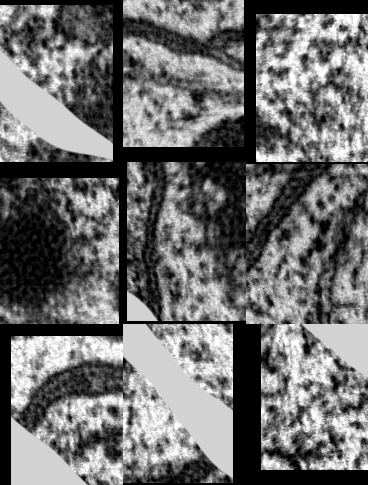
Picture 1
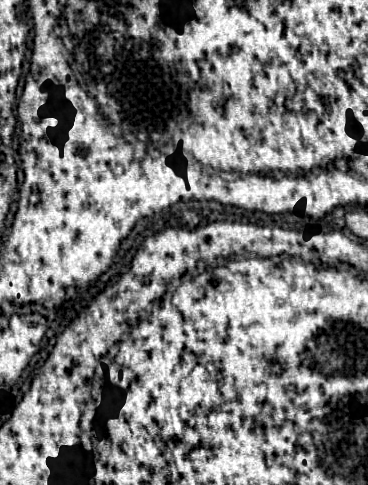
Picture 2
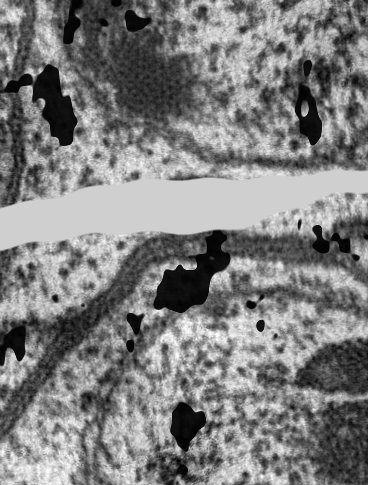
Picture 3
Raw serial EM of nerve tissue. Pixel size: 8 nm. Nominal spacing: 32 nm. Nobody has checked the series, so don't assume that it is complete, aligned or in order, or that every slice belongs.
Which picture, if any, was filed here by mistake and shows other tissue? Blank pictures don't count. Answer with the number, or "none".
none

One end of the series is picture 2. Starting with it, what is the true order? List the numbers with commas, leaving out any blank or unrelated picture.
2, 3, 1

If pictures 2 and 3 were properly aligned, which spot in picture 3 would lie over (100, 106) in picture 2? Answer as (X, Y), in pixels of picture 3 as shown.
(99, 90)

